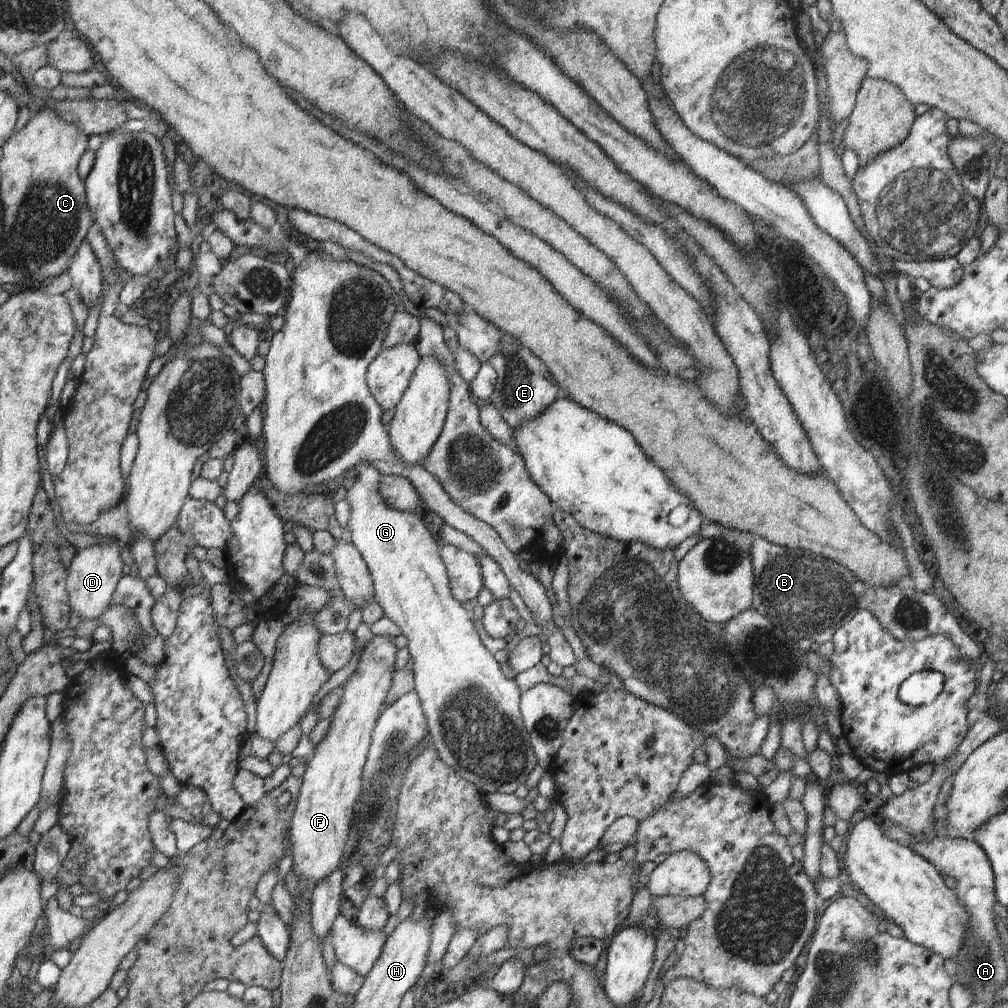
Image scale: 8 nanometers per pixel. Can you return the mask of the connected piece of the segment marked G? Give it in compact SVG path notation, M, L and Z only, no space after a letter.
M360 461L342 473L341 485L351 508L346 529L350 542L362 555L372 577L373 601L382 607L385 616L399 626L408 639L407 649L414 662L415 691L427 718L429 742L438 750L444 764L453 768L464 780L475 784L482 793L501 792L512 798L516 788L528 780L528 775L537 765L520 710L522 692L515 679L504 676L500 664L482 644L470 613L452 594L435 538L418 515L390 508L381 499L381 478L381 472L366 461Z

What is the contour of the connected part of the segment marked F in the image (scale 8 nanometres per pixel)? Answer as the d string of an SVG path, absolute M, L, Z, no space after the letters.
M374 635L366 643L356 670L342 685L340 704L328 718L328 730L315 746L315 751L305 764L305 773L301 776L303 783L290 821L288 837L292 843L292 870L298 880L307 880L314 886L342 862L344 845L350 832L352 808L362 792L361 776L372 731L396 670L398 649L394 639L390 635Z

